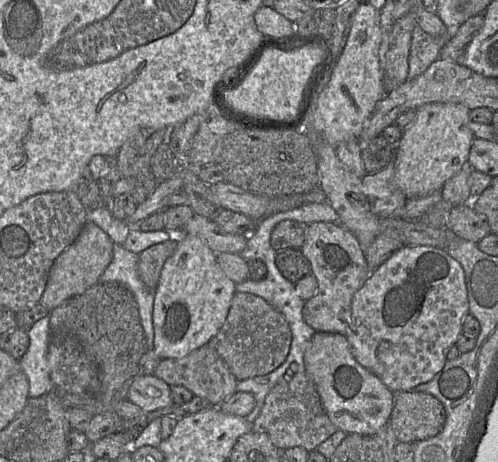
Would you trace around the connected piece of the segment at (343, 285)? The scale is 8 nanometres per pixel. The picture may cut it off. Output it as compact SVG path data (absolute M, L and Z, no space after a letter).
M313 222L308 224L302 254L311 266L317 280L315 295L305 301L303 319L316 332L338 333L345 336L351 318L354 294L370 278L371 273L356 236L339 222Z

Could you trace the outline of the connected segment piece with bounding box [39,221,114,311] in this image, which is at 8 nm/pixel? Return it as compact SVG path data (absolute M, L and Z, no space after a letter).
M87 221L75 241L55 259L39 303L52 311L67 299L82 294L96 284L112 260L113 245L113 241L100 227Z

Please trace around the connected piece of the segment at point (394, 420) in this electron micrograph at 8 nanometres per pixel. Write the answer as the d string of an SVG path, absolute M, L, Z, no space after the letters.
M394 392L389 419L398 442L414 443L437 435L444 426L446 412L433 395L418 392Z

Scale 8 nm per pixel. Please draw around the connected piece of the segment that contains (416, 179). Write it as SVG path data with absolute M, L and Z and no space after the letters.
M429 103L416 110L415 120L395 146L394 183L406 198L419 198L441 190L444 183L468 162L475 138L469 128L470 109L460 103Z

